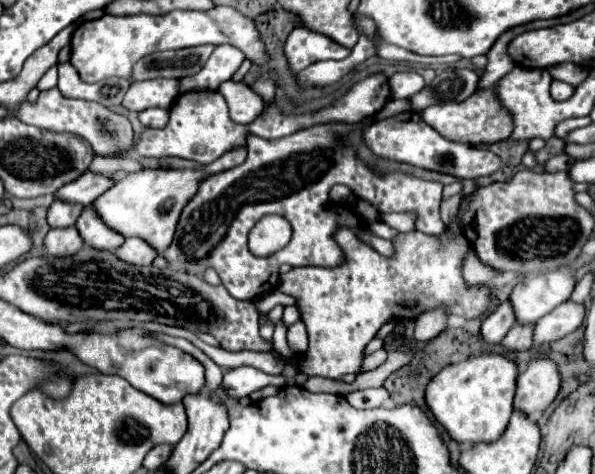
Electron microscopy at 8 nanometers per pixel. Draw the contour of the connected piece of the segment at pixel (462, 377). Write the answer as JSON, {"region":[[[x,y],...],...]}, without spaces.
{"region":[[[478,355],[442,369],[426,387],[426,405],[434,419],[460,445],[494,443],[512,417],[516,365],[502,355]]]}

